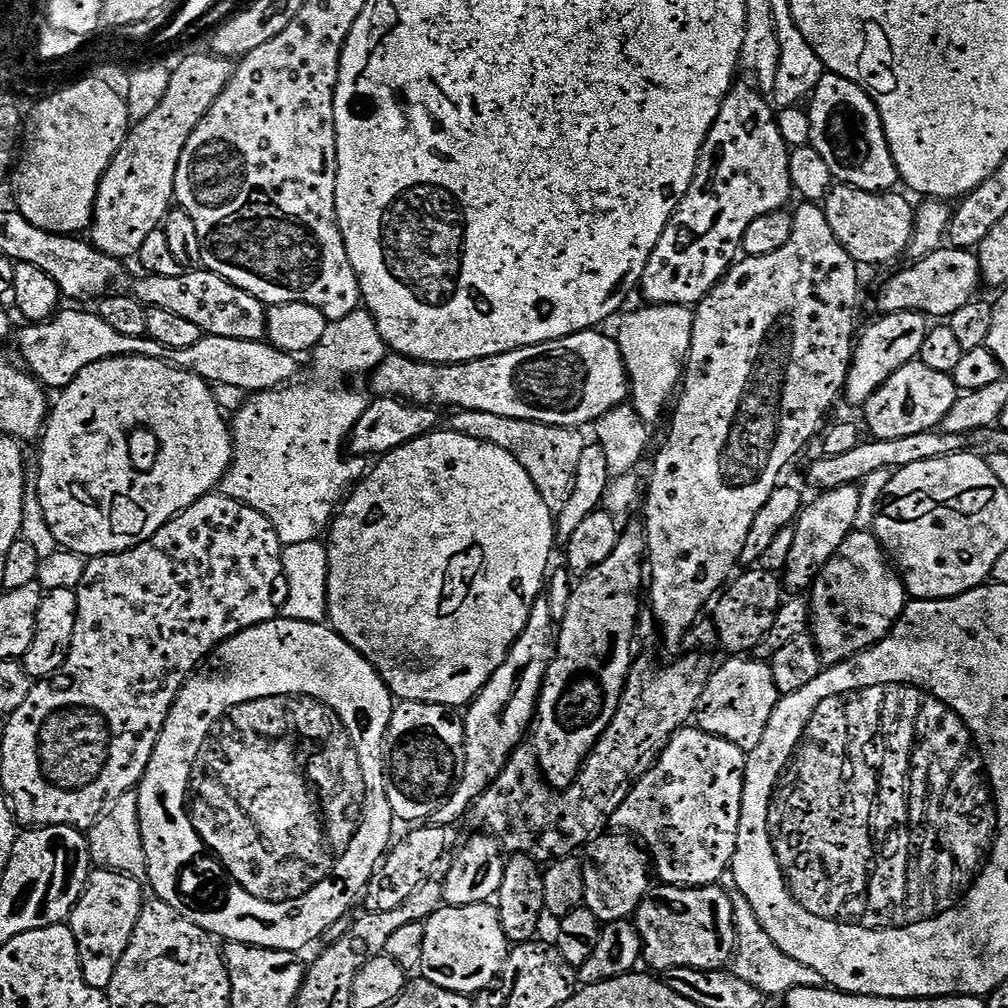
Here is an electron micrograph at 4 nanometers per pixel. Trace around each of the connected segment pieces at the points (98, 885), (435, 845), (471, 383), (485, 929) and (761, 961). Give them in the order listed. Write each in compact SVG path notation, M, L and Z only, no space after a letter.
M97 867L88 876L84 893L74 906L70 927L80 955L82 978L90 986L106 990L114 979L114 970L126 954L134 926L138 926L138 914L144 909L146 895L141 881L125 876L119 870Z
M422 826L406 838L395 841L389 847L385 857L380 861L373 872L368 884L362 893L362 908L366 912L381 912L382 910L395 910L402 906L418 886L422 886L433 875L432 872L440 862L444 851L448 848L449 833L443 828L435 826Z
M589 330L587 332L579 332L578 334L570 334L561 340L547 340L541 344L534 346L526 346L519 348L513 352L503 352L501 356L491 356L490 358L482 358L481 360L471 360L465 364L427 364L425 360L415 360L409 356L399 354L385 355L384 360L371 373L372 388L376 391L377 397L395 396L401 400L408 401L409 404L426 404L429 406L445 404L448 410L463 410L465 412L485 412L486 414L502 414L502 418L514 418L515 420L529 420L530 422L538 422L546 426L558 426L559 428L583 429L583 424L588 426L595 425L596 419L602 414L606 414L610 410L614 410L619 404L625 403L629 399L629 378L627 367L624 365L623 356L620 353L617 341L610 335L603 336L600 330Z
M491 903L461 908L441 906L423 925L422 962L418 969L423 979L442 986L442 990L465 994L477 994L495 984L508 958L510 941L504 937L500 913Z
M733 887L731 889L734 918L736 919L736 954L734 957L734 971L738 978L754 986L765 997L783 997L795 988L819 988L824 984L822 974L818 970L810 970L810 966L802 966L802 962L794 962L790 954L783 952L780 947L766 934L766 930L758 922L754 914L754 906L746 902L746 894Z

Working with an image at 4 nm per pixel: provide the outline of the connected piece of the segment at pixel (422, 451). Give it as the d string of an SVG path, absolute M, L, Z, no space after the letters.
M451 430L429 432L427 436L412 440L406 446L379 457L375 464L376 469L373 472L371 469L351 489L330 525L332 540L327 541L328 620L346 643L354 646L354 650L361 652L372 663L397 701L430 702L447 708L463 709L472 703L494 670L502 664L518 634L524 629L534 602L541 597L542 578L549 575L553 563L552 547L558 544L554 510L543 504L538 486L530 482L530 474L526 474L522 462L518 462L514 454L487 444L485 440L466 438Z

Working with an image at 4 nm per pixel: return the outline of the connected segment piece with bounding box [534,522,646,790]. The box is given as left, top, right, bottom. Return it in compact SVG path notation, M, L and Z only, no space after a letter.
M636 522L628 529L623 529L619 542L614 546L614 554L610 554L610 558L606 558L606 562L598 567L583 573L572 589L570 606L566 606L566 614L558 624L554 655L540 688L540 702L536 706L534 721L536 757L544 777L557 790L568 788L574 783L584 761L591 754L592 747L616 717L634 663L632 643L636 640L636 615L640 612L640 583L643 580L645 583L646 537L643 523Z

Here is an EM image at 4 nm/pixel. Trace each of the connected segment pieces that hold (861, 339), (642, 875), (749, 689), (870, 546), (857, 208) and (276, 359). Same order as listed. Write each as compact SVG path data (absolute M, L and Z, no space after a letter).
M890 312L879 317L868 329L859 333L852 350L852 364L844 383L843 399L856 406L865 402L902 366L913 363L919 357L922 344L930 329L929 317L923 312Z
M608 835L597 836L582 852L584 866L583 907L588 908L604 924L615 920L629 919L650 892L650 883L648 884L650 857L647 851L631 835Z
M728 658L721 668L719 665L713 671L710 682L706 682L706 690L702 690L702 698L698 698L694 724L706 734L734 742L734 746L747 754L762 742L770 714L774 714L780 698L778 686L774 686L771 663L755 658Z
M856 530L842 542L835 558L820 570L820 577L810 589L810 635L825 665L859 656L892 631L904 612L906 589L903 579L897 573L895 576L891 567L875 535L868 530Z
M837 183L823 200L822 207L830 222L830 230L834 230L834 238L838 238L857 265L888 264L907 253L914 234L916 213L914 204L898 193L896 190L867 192Z
M95 311L64 312L43 322L32 322L20 332L20 356L25 360L27 371L31 372L45 389L63 390L86 366L102 362L115 356L145 356L155 360L167 360L174 368L193 372L195 376L207 380L209 384L238 386L247 394L271 392L273 388L283 388L295 381L300 372L300 364L291 352L278 350L264 340L239 340L221 336L201 335L194 346L174 350L147 338L126 338L118 330L106 326Z

